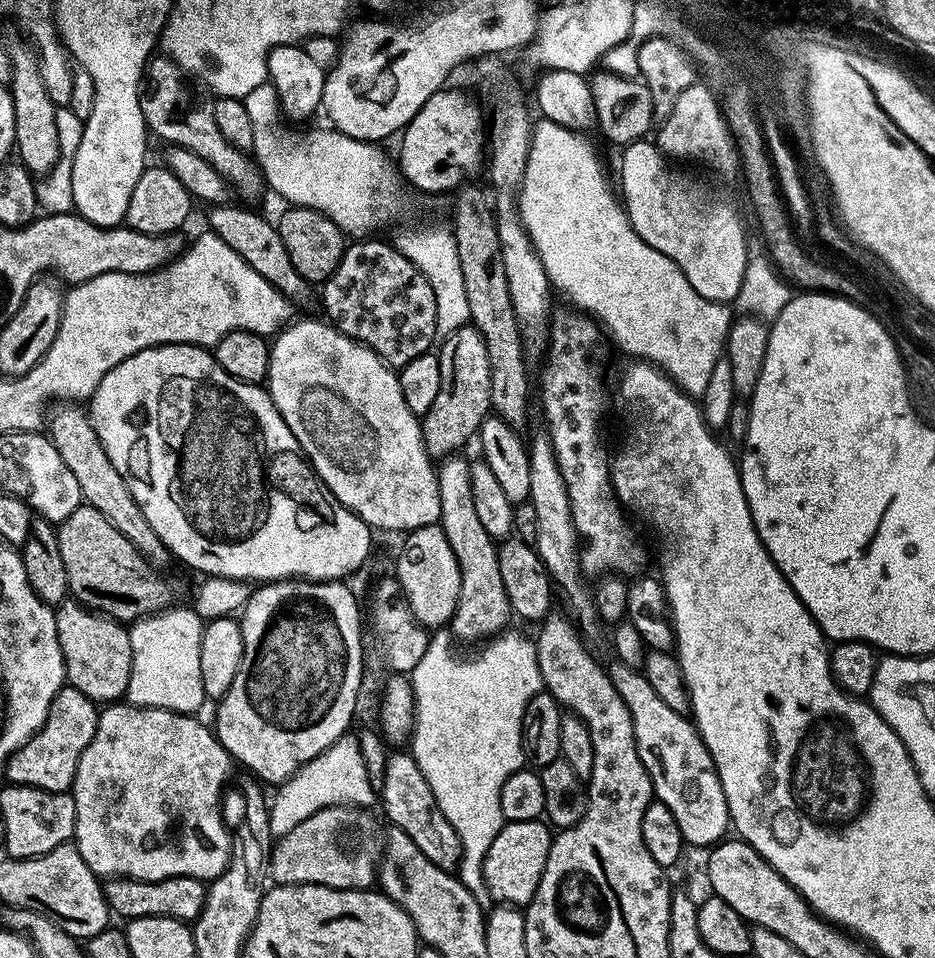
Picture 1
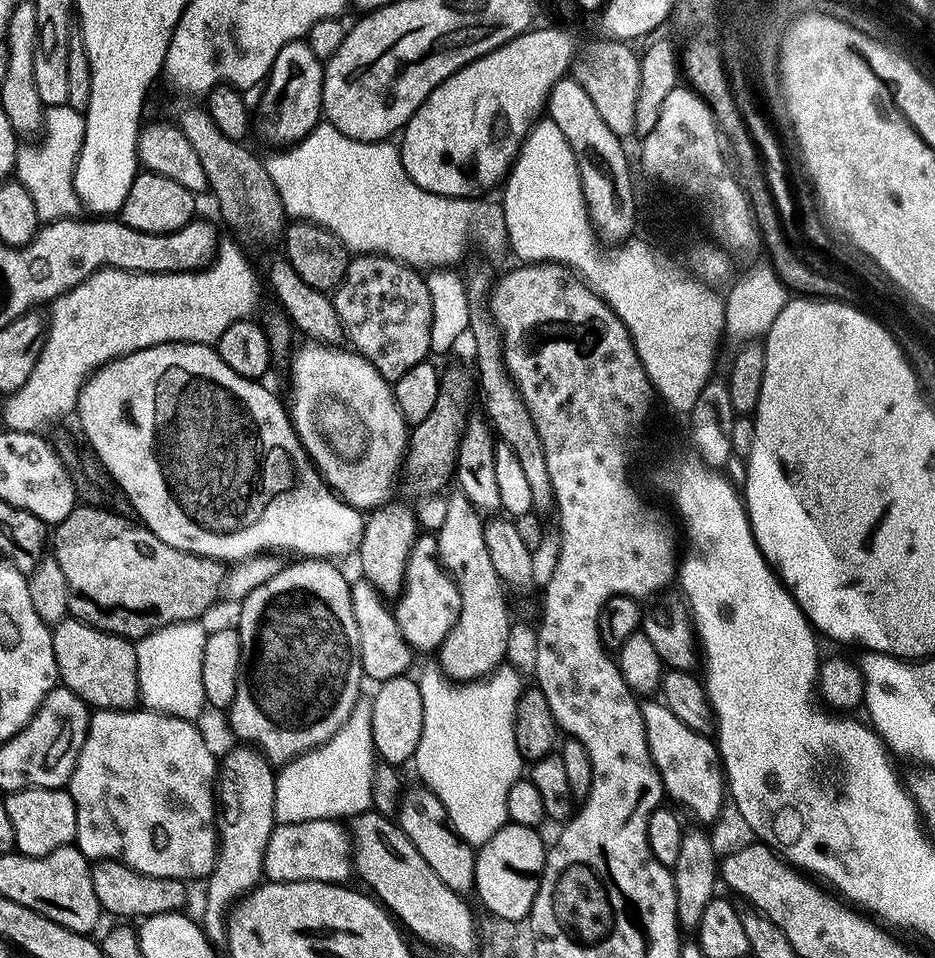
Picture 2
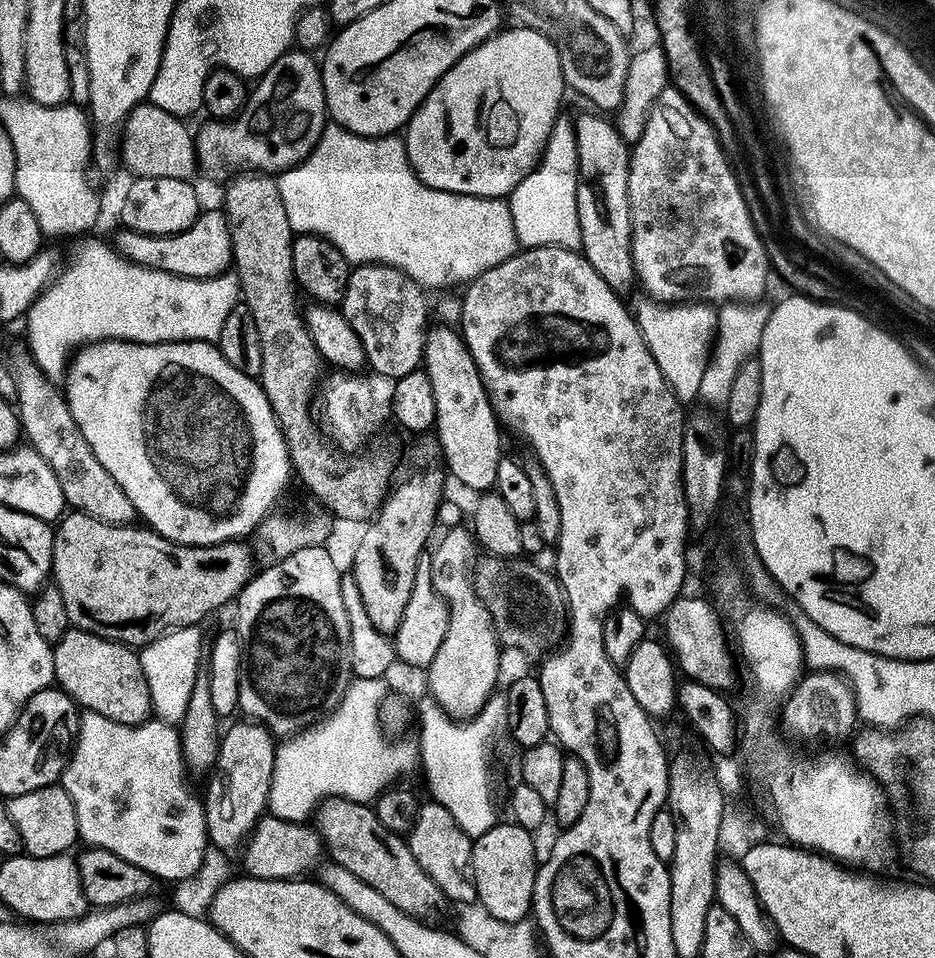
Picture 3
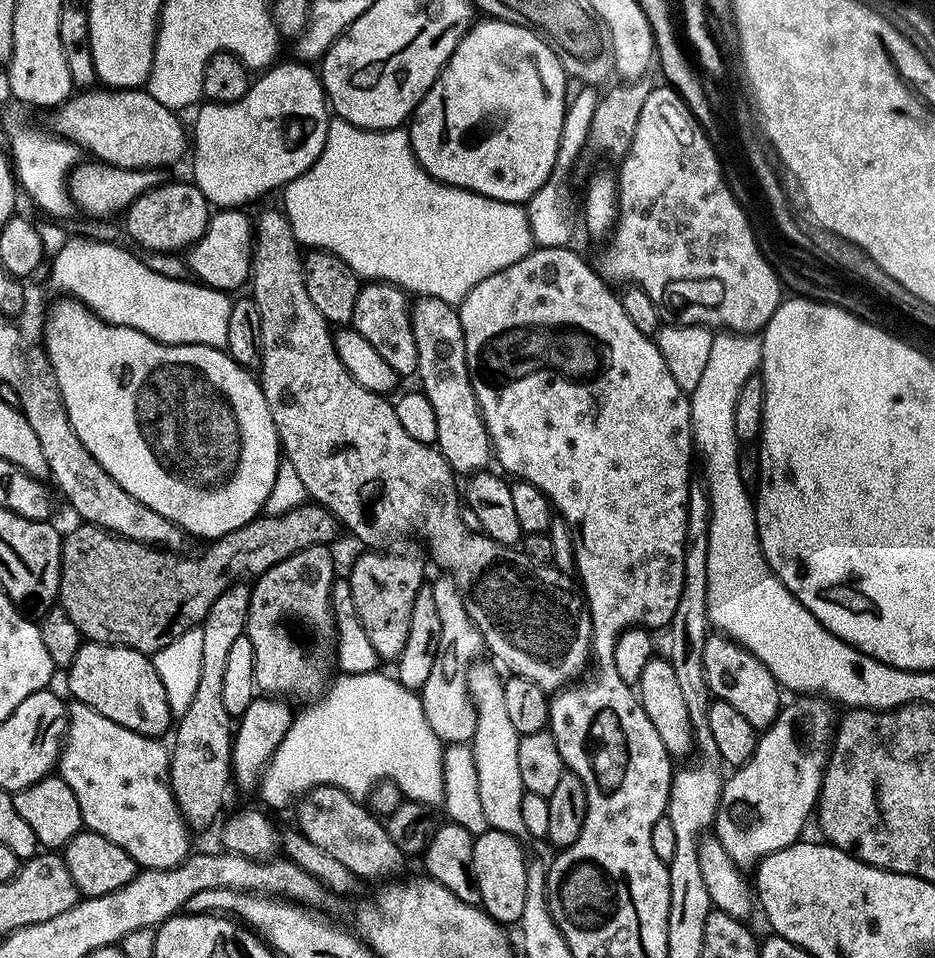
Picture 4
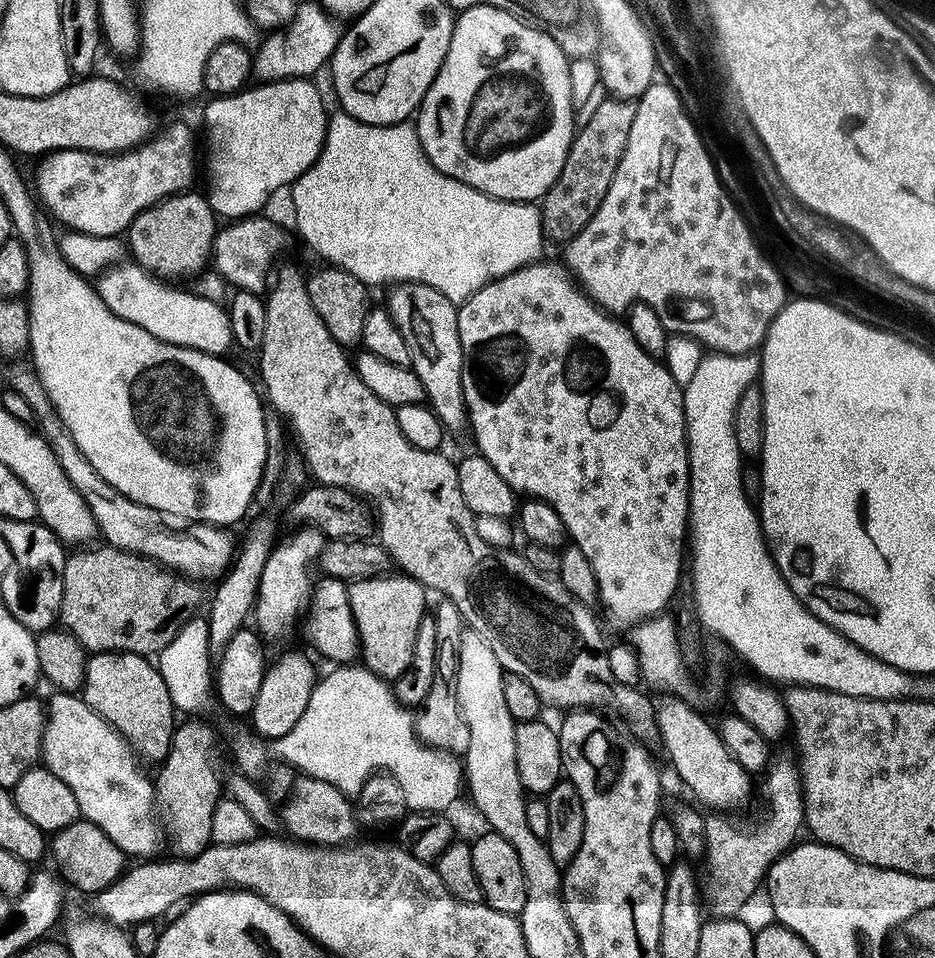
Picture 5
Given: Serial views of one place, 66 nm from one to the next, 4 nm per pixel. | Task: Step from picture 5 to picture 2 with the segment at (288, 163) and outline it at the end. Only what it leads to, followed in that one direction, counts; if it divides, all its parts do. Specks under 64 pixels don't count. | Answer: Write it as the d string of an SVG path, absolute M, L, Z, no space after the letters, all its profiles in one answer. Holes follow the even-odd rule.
M303 41L284 44L269 68L265 86L258 112L254 114L259 136L270 144L280 144L276 146L299 143L313 131L322 116L324 69L321 59Z

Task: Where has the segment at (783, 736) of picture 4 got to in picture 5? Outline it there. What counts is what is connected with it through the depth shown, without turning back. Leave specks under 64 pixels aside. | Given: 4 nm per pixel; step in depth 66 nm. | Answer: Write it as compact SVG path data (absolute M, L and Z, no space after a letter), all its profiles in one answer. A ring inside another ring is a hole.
M780 760L771 765L767 769L766 775L763 777L764 780L764 796L766 799L768 799L768 813L765 814L764 816L764 821L761 822L760 825L757 826L756 829L753 830L753 832L743 832L742 829L740 828L735 828L734 825L731 824L730 821L727 820L726 817L727 815L724 814L712 814L705 819L705 844L704 844L704 851L706 853L706 859L708 858L708 872L710 875L712 875L712 889L709 890L709 892L706 892L706 900L708 903L708 900L710 903L712 903L712 908L717 917L720 918L732 918L737 915L736 912L739 910L740 907L743 906L744 903L747 902L748 899L751 898L752 895L755 894L756 892L756 887L763 885L765 883L767 874L768 874L768 869L772 867L772 864L778 857L783 856L785 852L788 851L789 848L793 847L797 843L798 837L796 835L799 834L800 828L801 832L802 829L805 827L805 822L804 822L804 788L802 787L802 783L800 784L800 772L798 769L796 769L796 764L792 760Z

